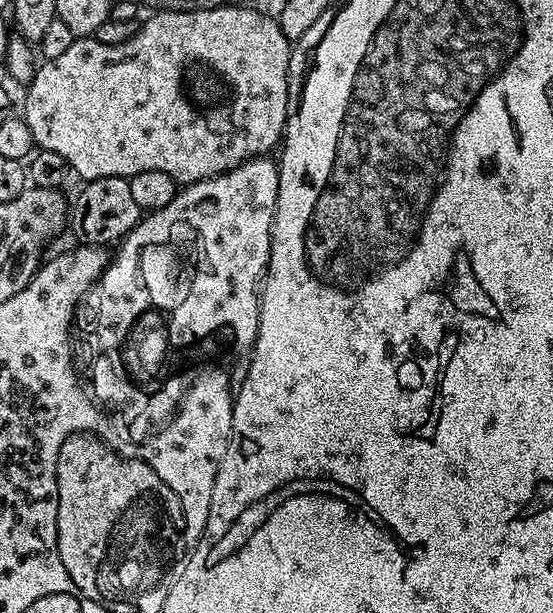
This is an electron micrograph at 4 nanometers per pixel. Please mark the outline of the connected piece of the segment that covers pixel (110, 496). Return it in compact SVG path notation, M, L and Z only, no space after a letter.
M74 435L74 440L64 441L62 447L64 452L59 455L61 505L58 547L63 551L101 551L113 518L128 504L129 498L140 492L140 488L159 488L158 475L142 462L113 457L109 449L104 450L97 444L94 436Z

